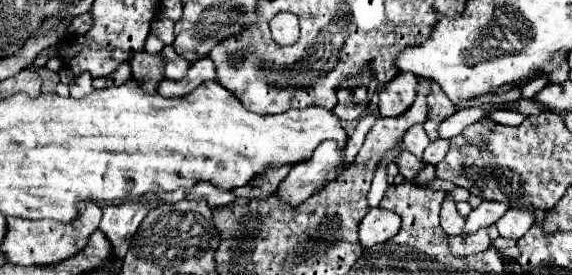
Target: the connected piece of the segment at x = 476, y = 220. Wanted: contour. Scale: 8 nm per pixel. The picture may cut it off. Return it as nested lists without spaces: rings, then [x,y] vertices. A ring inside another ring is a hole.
[[[483,201],[477,209],[475,215],[469,215],[465,221],[465,229],[461,231],[461,235],[473,235],[477,229],[481,227],[489,227],[493,223],[497,223],[497,219],[507,211],[507,207],[503,203],[495,203],[495,201]]]

